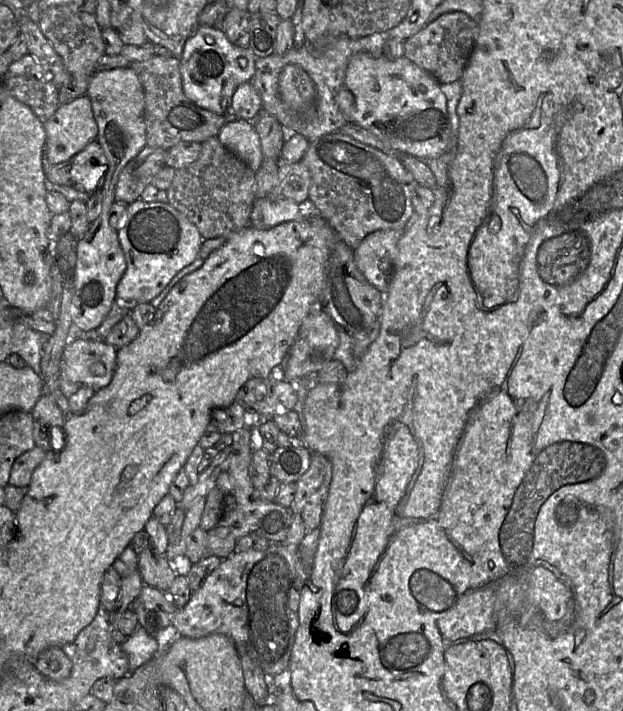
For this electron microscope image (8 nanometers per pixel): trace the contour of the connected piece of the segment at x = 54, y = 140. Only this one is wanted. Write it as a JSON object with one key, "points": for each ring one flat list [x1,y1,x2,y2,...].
{"points":[[87,95,80,96,69,103,60,104,54,115,43,123,46,131,43,155,52,165,69,160,97,139,98,127,94,119,91,100]]}

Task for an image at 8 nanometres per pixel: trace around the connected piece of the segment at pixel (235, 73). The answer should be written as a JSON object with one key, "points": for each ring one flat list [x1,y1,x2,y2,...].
{"points":[[198,25,179,57,183,91,201,108,220,115,231,113,236,88,244,82,251,82,254,77,255,59,250,48,233,44,216,26]]}

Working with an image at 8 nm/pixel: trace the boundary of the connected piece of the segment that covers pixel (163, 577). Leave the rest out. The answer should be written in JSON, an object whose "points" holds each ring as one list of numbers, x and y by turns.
{"points":[[149,545,138,556,138,568,143,583,167,592,177,575,177,568,171,568,165,554,158,554]]}

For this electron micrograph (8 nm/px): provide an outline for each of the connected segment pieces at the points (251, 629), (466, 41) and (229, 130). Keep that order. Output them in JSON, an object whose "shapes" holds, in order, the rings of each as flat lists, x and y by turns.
{"shapes":[[[271,544,266,550,234,552,204,580,182,608,176,609,171,625,181,637,198,639,209,634,228,636,238,654,247,654,267,677,288,669,296,631,302,589,310,577,298,547]],[[454,11,440,15,419,32,404,41,404,57,433,76,439,84,461,78,478,36,478,21,464,12]],[[236,118,226,122,217,134,219,141,242,159,254,172,258,172,263,162,260,137,254,123]]]}

